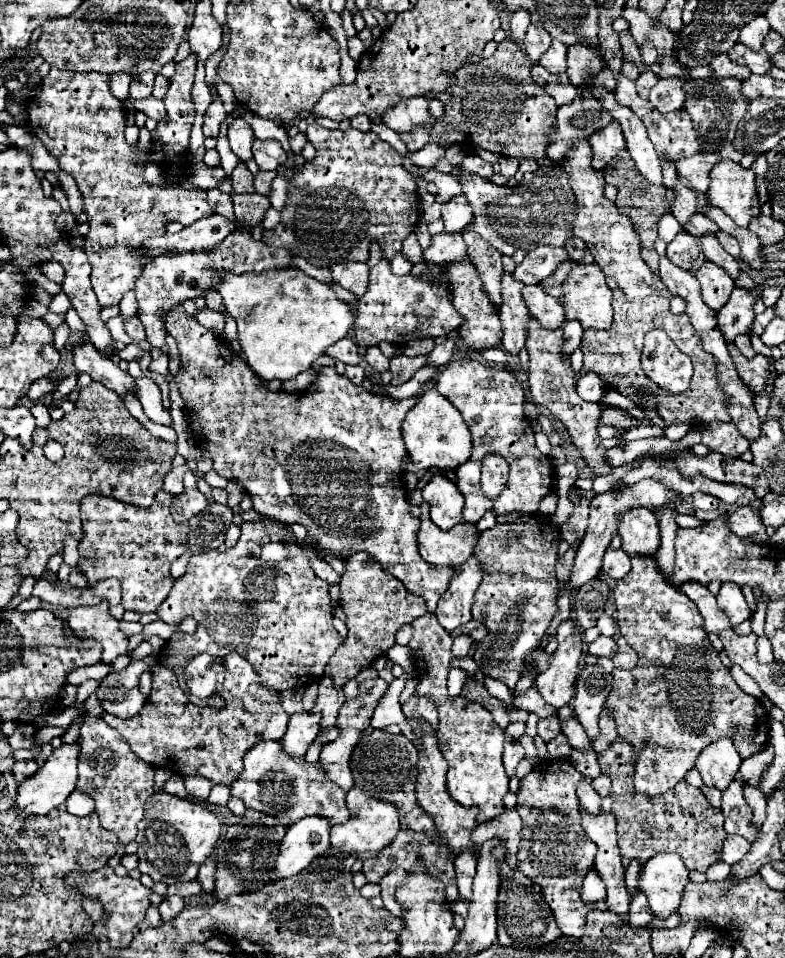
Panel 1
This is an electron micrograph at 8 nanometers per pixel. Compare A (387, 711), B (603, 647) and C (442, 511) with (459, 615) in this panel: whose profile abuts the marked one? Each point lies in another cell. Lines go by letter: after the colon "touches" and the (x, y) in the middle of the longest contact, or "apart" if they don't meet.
A: apart
B: apart
C: apart

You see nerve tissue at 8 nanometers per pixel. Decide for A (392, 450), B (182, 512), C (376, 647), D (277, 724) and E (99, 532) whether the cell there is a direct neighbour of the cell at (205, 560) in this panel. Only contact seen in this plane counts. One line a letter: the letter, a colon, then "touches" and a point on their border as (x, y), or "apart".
A: touches (276, 520)
B: apart
C: touches (331, 656)
D: touches (254, 670)
E: touches (166, 597)

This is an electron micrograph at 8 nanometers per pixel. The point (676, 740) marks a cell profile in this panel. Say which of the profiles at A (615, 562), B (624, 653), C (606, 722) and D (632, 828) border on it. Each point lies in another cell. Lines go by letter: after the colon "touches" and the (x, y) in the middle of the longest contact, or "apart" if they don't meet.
A: touches (627, 572)
B: touches (633, 649)
C: touches (614, 719)
D: touches (635, 770)

